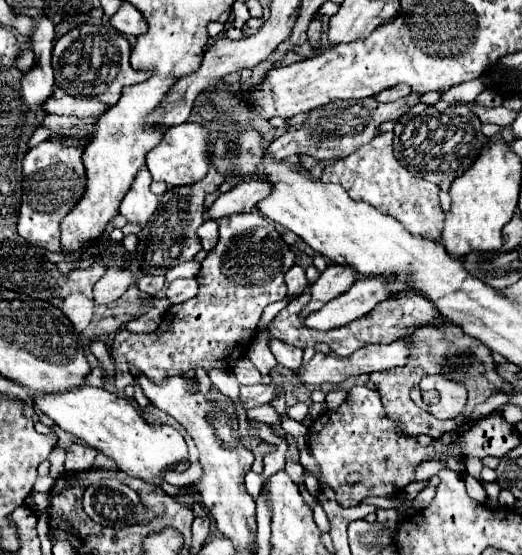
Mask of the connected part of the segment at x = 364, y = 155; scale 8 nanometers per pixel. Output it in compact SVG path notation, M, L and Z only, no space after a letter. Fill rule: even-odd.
M378 133L370 143L358 147L352 155L344 157L332 167L326 167L322 173L324 183L338 183L342 185L352 199L366 201L374 205L380 213L394 217L400 221L410 235L438 241L440 229L444 225L444 211L438 201L438 185L414 177L410 171L400 167L396 157L392 155L392 139L394 133Z

